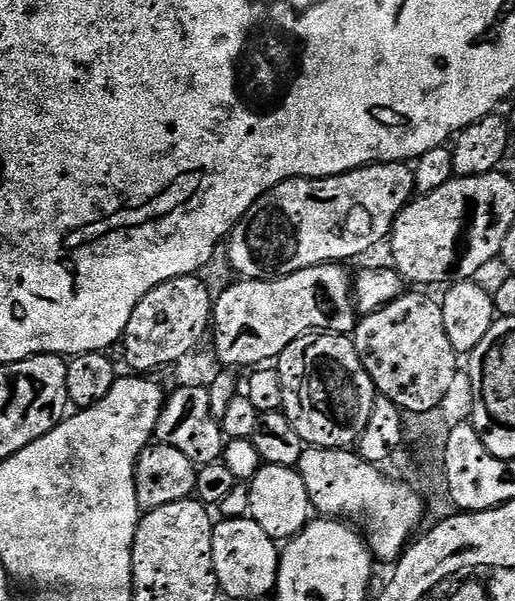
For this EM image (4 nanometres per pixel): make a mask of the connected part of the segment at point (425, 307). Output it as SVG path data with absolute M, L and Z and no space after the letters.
M407 290L385 307L368 312L353 333L361 366L375 384L378 395L389 398L407 414L434 412L451 392L460 357L445 334L443 306L438 299Z

